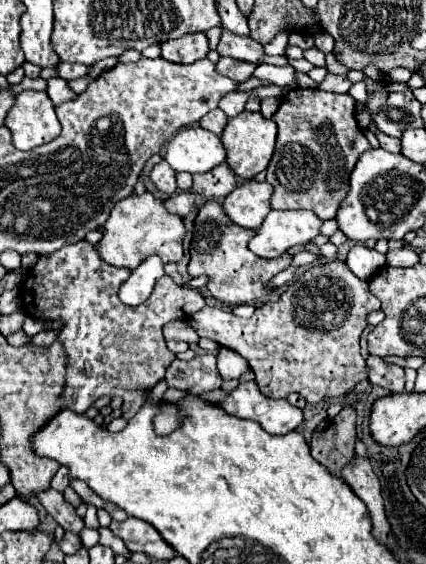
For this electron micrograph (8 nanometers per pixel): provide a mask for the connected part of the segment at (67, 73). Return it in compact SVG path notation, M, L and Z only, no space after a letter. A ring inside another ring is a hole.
M61 61L59 65L57 65L57 75L61 77L61 79L65 79L65 81L71 81L71 79L79 79L79 77L83 77L89 69L85 67L85 65L77 65L77 63L65 63L65 61Z

